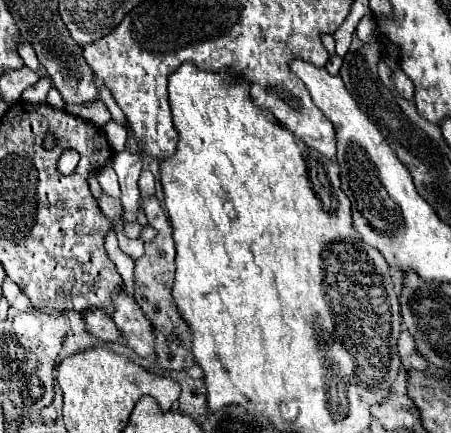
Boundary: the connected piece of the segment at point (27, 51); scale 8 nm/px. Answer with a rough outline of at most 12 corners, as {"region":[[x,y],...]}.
{"region":[[30,42],[20,44],[20,56],[28,68],[38,70],[34,48]]}

